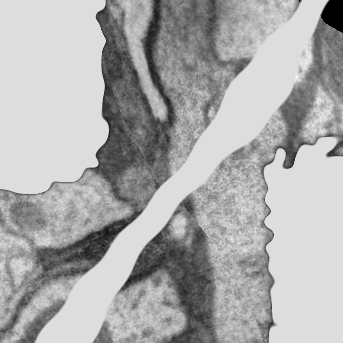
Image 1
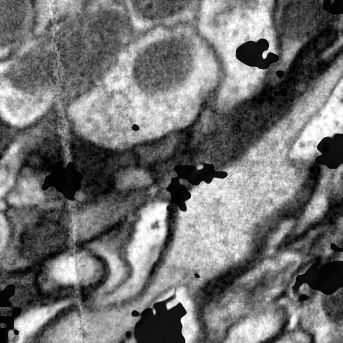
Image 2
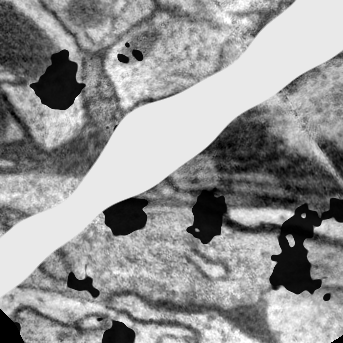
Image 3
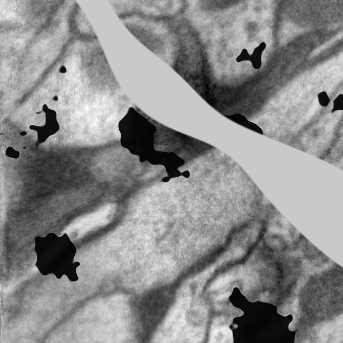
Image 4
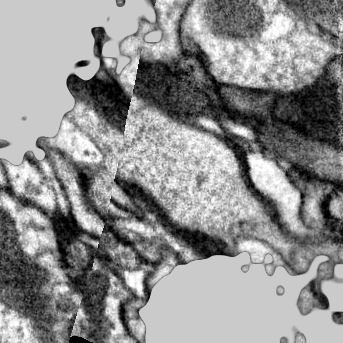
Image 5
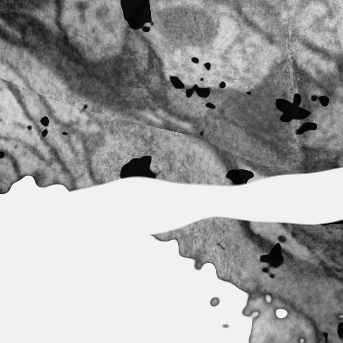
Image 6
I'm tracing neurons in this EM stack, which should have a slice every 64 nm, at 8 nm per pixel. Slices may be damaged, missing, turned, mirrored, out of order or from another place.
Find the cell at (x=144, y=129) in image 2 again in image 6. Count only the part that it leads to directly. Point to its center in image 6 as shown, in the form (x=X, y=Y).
(x=205, y=49)

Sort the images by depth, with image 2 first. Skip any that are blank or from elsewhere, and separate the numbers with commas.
2, 5, 6, 4, 3, 1

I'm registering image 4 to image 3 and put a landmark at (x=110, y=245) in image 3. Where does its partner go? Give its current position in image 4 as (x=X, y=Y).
(x=234, y=187)

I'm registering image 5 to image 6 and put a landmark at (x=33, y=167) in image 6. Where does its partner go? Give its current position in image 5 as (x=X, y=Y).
(x=23, y=178)

